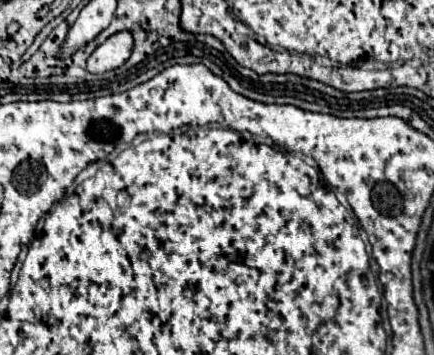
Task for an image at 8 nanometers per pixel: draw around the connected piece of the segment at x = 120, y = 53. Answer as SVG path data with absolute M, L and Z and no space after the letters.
M128 31L114 33L88 57L88 71L90 73L112 71L112 69L120 67L130 57L132 49L131 33Z

